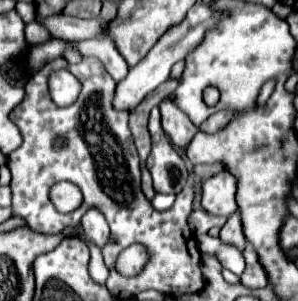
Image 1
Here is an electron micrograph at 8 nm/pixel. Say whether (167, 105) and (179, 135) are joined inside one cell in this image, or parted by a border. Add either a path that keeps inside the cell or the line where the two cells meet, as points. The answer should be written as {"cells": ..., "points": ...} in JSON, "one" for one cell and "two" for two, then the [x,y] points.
{"cells":"one","points":[[180,125]]}

